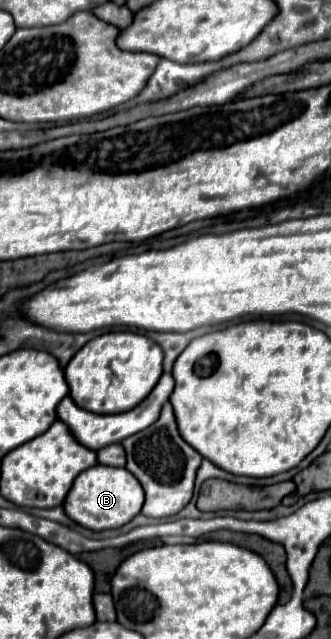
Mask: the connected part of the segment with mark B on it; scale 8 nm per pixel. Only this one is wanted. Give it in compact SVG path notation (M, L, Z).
M94 465L76 477L64 501L64 511L78 525L92 531L104 531L126 525L140 513L142 503L144 503L144 491L140 487L140 481L128 469Z

